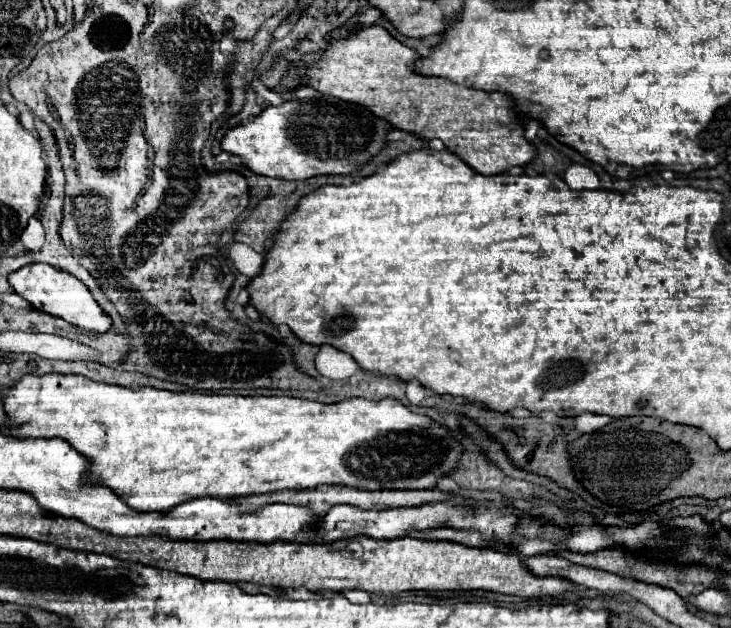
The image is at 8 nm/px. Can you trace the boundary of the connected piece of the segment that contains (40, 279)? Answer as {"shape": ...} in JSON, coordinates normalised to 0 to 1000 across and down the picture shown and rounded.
{"shape":[[[45,419],[45,422],[29,425],[26,432],[12,438],[12,451],[15,451],[18,463],[26,467],[34,479],[40,479],[42,489],[51,495],[62,495],[73,505],[83,505],[83,508],[94,511],[97,518],[103,518],[108,524],[119,524],[119,527],[149,527],[149,521],[152,521],[152,508],[127,479],[122,460],[105,441],[78,432],[75,425],[70,425],[64,419]]]}

